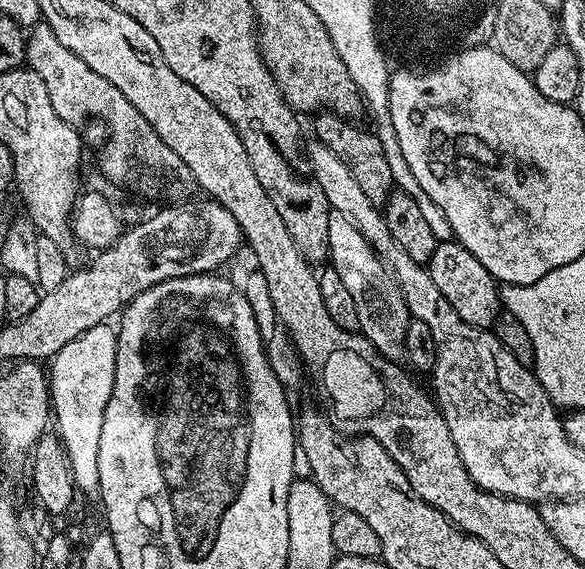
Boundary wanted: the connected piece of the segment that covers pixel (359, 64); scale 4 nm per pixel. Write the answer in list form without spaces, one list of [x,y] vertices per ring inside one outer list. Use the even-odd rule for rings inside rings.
[[[374,21],[368,29],[368,37],[366,41],[362,39],[354,39],[354,41],[334,41],[334,47],[338,51],[338,55],[342,59],[346,71],[350,73],[357,87],[357,91],[363,96],[367,110],[372,111],[376,127],[374,133],[379,137],[382,143],[383,153],[386,154],[386,161],[389,162],[390,173],[393,184],[401,191],[408,193],[418,202],[418,209],[421,210],[422,217],[429,223],[430,229],[433,230],[437,242],[449,242],[453,238],[450,223],[446,221],[445,213],[442,209],[430,200],[426,191],[422,189],[422,185],[415,180],[414,173],[410,170],[410,165],[406,165],[406,157],[403,156],[402,147],[398,142],[397,133],[394,132],[394,125],[389,117],[389,81],[391,79],[390,66],[386,61],[386,57],[382,51],[378,34],[378,25]]]

